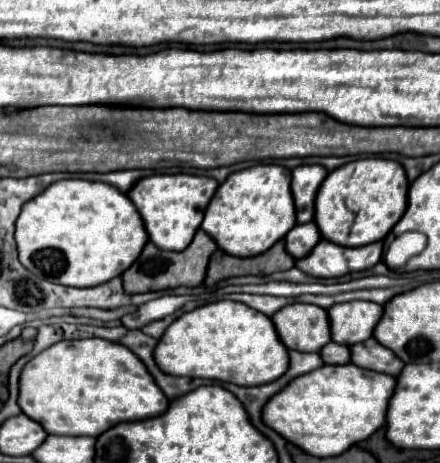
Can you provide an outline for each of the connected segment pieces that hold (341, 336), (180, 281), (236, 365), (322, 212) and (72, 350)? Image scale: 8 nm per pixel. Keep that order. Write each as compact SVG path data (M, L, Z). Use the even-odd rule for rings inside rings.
M359 300L359 302L335 304L327 312L331 318L333 342L353 346L373 336L373 330L383 316L383 306Z
M197 230L195 238L183 252L163 252L157 246L153 246L151 242L147 242L141 256L121 274L123 290L125 290L125 294L141 294L141 292L171 290L171 288L179 288L179 286L189 286L189 288L199 286L205 278L209 256L215 248L217 248L217 244L203 230Z
M221 300L177 318L155 348L155 362L165 374L211 378L239 386L261 386L275 382L289 368L289 350L281 344L269 316L247 304Z
M385 158L353 160L323 180L315 198L315 218L321 238L339 246L365 246L379 242L397 224L407 206L407 176L399 162Z
M103 338L89 340L61 340L51 348L37 354L21 372L19 380L19 406L21 410L39 422L47 434L65 436L101 436L119 422L135 422L153 416L161 416L169 408L169 398L159 390L143 362L127 350L127 346Z

